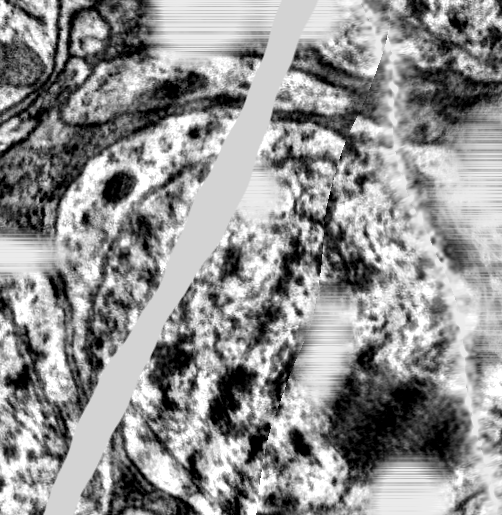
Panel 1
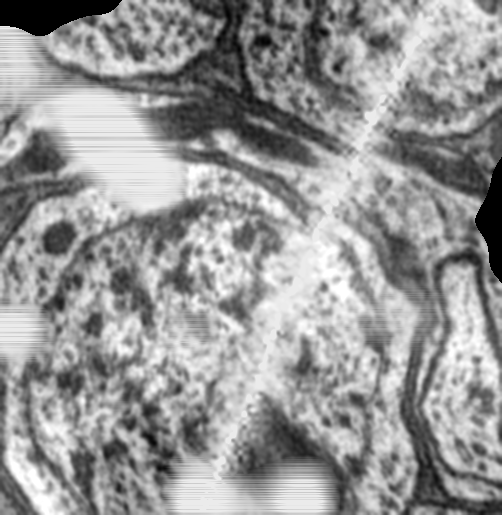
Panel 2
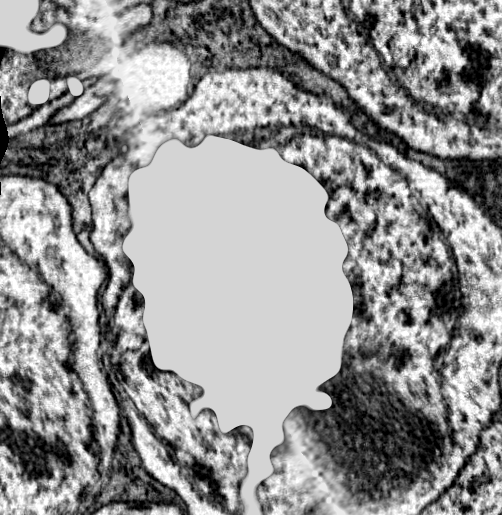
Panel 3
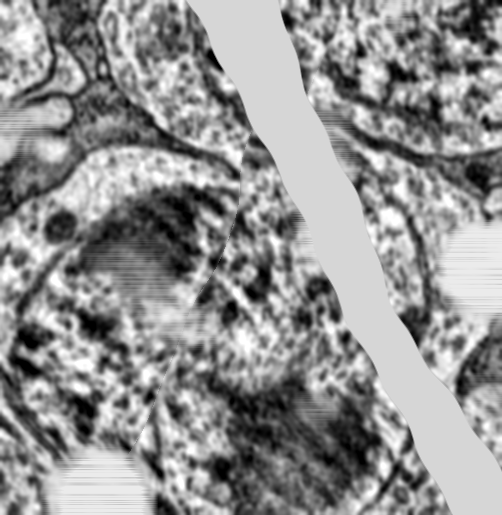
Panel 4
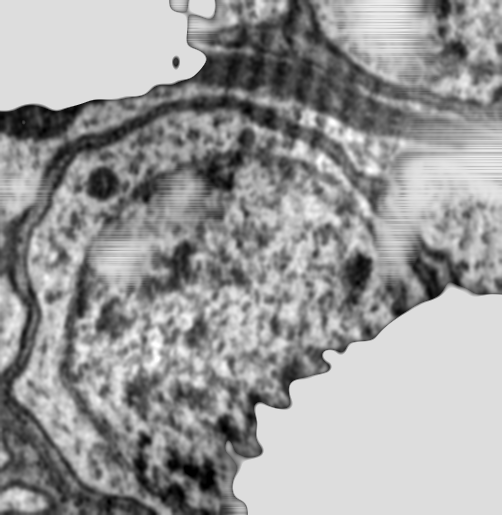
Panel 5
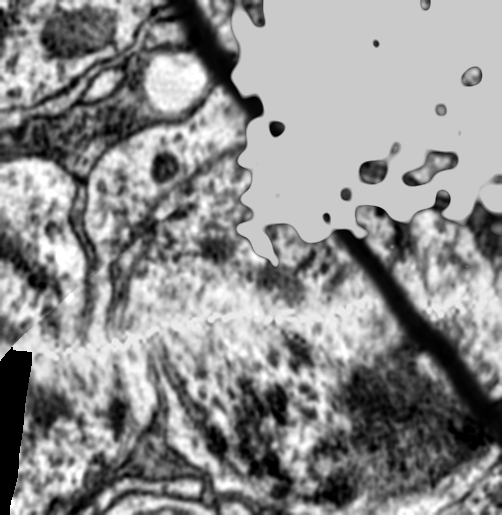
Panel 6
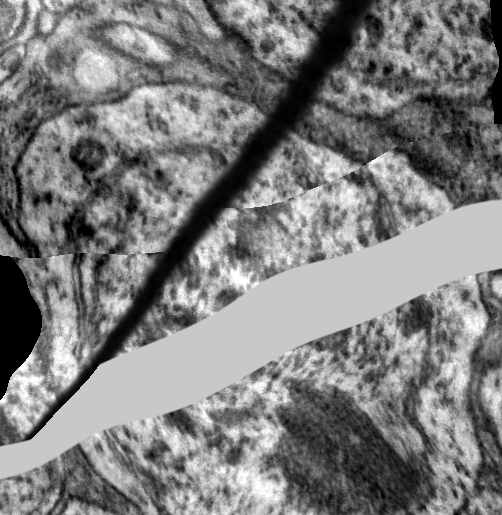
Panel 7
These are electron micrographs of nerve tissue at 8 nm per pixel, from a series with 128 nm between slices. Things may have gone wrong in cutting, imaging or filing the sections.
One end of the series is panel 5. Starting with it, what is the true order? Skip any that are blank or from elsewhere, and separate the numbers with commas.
5, 2, 1, 7, 3, 6, 4

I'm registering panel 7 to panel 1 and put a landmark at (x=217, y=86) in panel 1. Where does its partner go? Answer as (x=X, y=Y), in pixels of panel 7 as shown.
(x=185, y=72)

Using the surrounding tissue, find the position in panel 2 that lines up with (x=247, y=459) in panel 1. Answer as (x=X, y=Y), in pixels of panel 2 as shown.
(x=146, y=497)

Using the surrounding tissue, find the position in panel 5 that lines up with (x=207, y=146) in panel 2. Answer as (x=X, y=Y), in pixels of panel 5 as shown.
(x=252, y=93)

